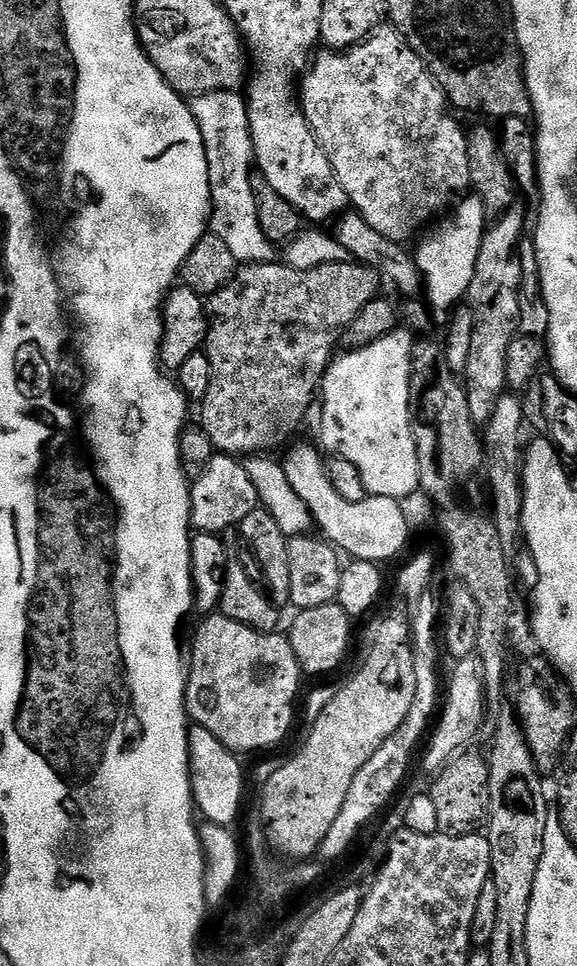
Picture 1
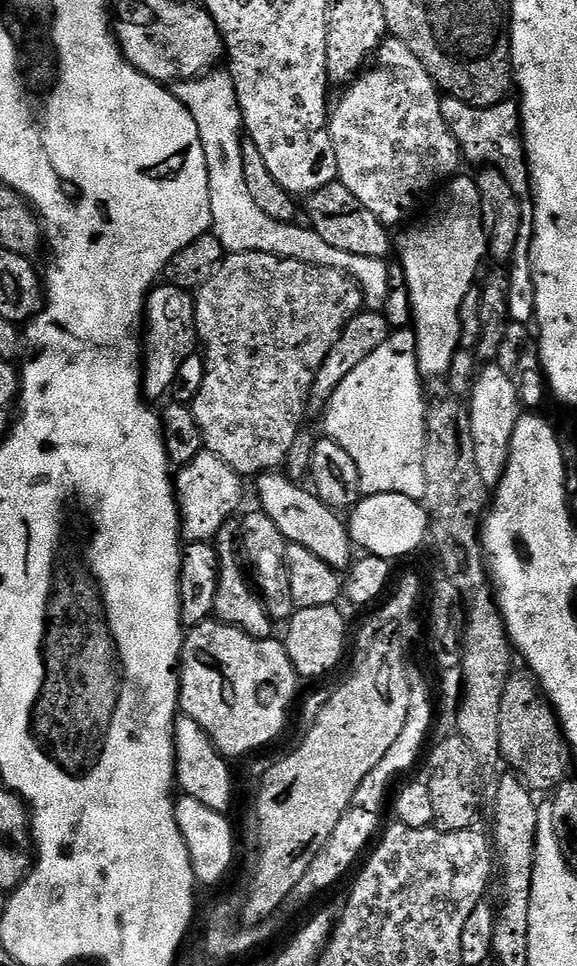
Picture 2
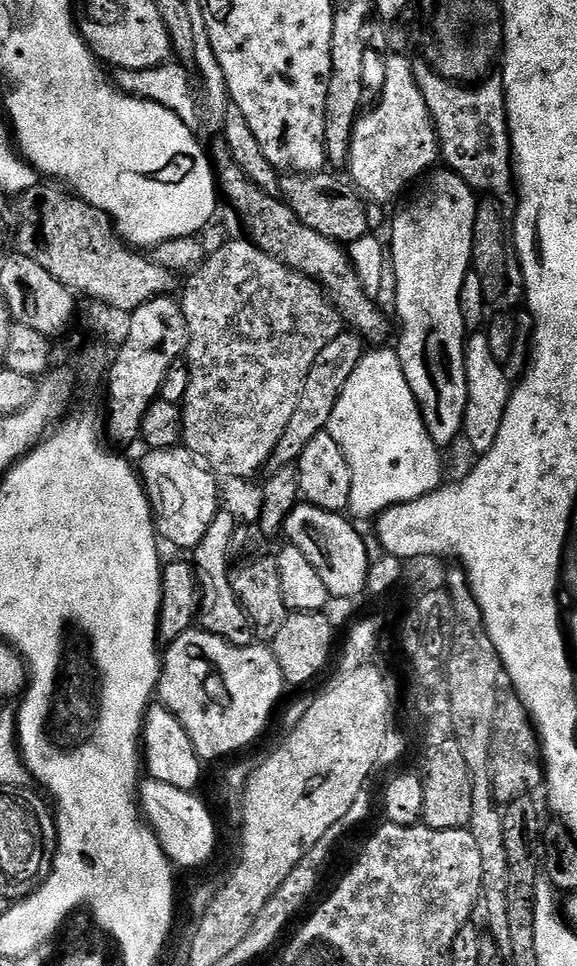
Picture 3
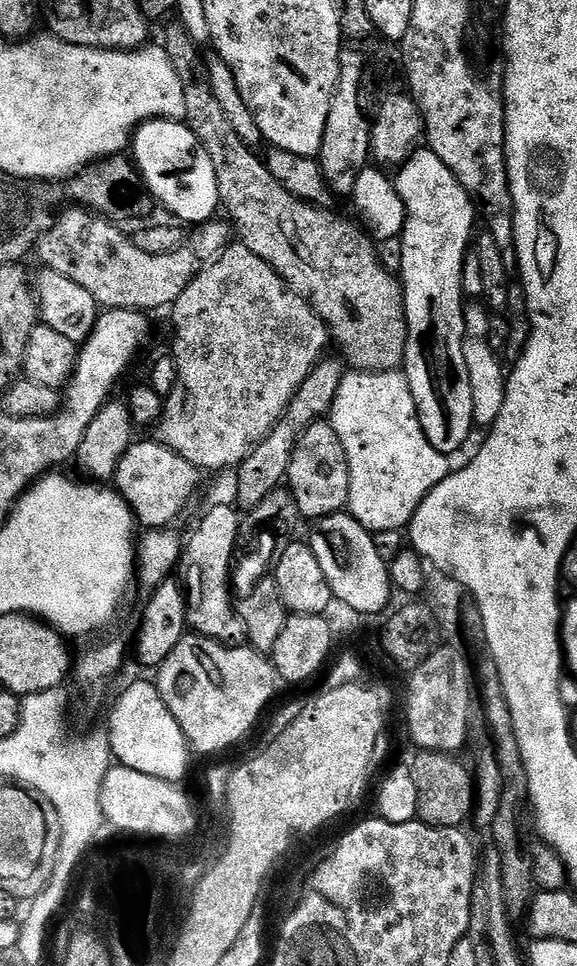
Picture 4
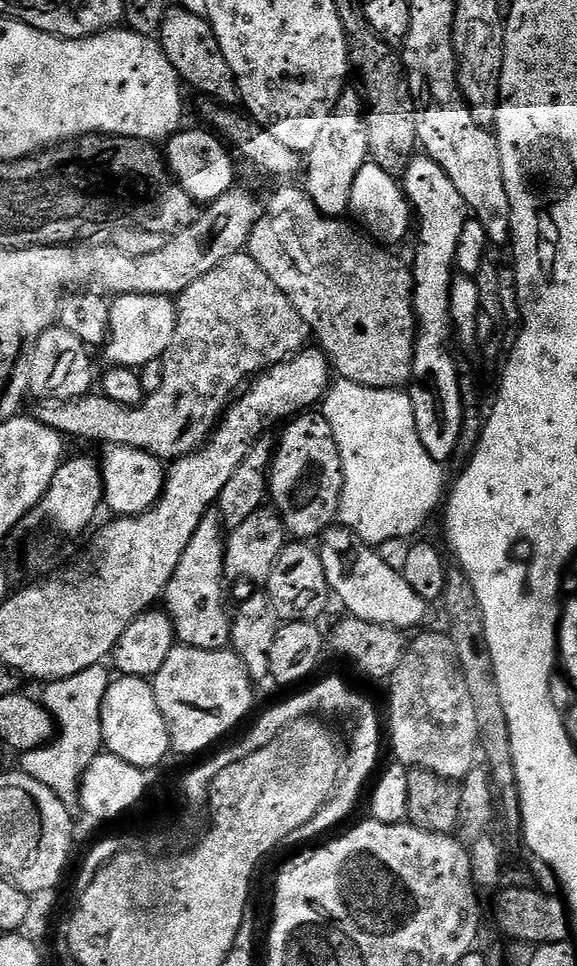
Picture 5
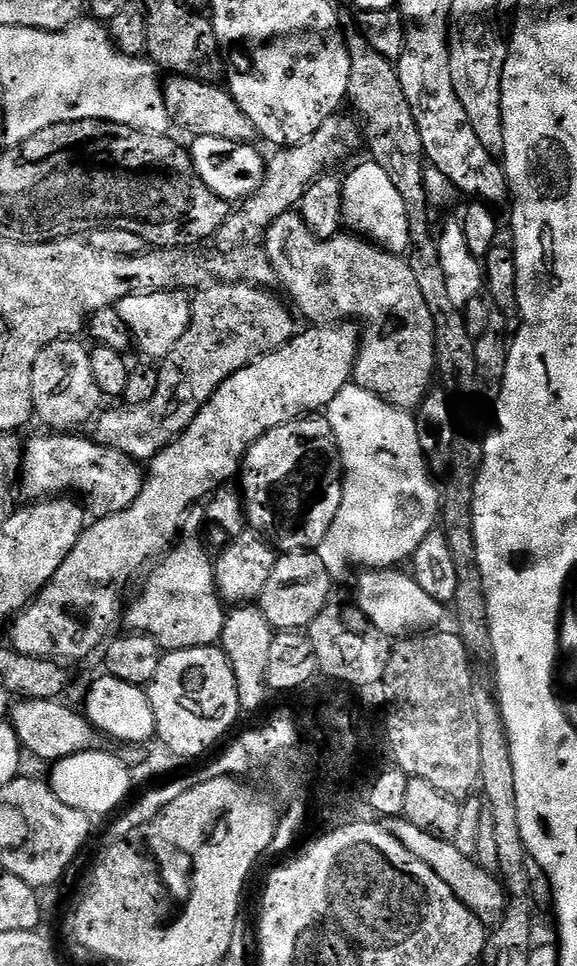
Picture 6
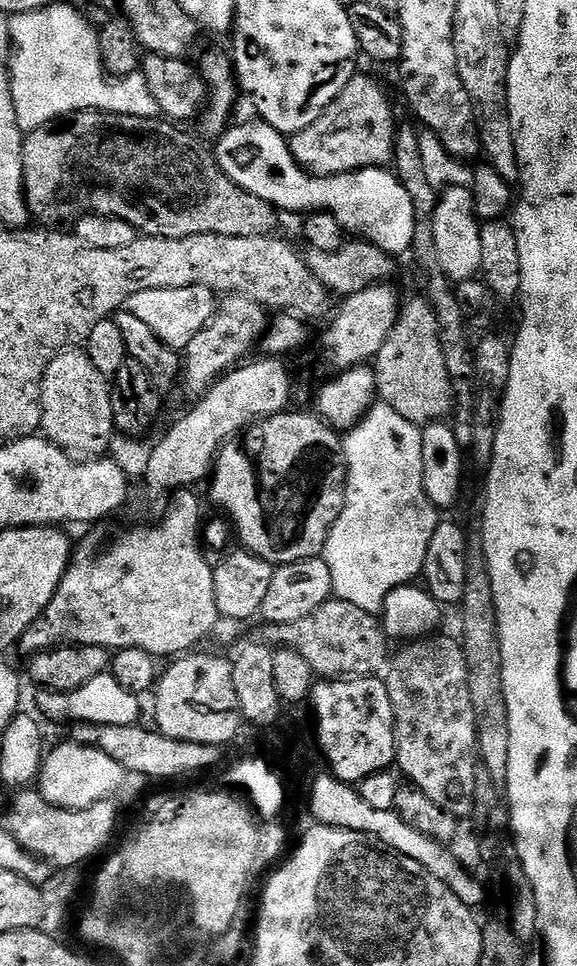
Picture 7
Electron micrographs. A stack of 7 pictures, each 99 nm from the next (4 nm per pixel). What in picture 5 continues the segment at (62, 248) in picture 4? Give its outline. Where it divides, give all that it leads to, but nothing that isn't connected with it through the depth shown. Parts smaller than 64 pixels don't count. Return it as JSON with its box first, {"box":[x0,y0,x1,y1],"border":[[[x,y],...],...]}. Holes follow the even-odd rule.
{"box":[92,187,262,298],"border":[[[233,187],[232,191],[223,192],[217,200],[211,201],[207,205],[208,216],[201,215],[187,224],[171,238],[165,239],[162,250],[146,254],[146,258],[130,258],[130,254],[122,254],[122,250],[111,246],[94,249],[92,272],[101,284],[99,287],[105,293],[112,292],[111,294],[116,296],[138,294],[142,298],[176,298],[186,290],[186,286],[190,286],[190,282],[198,282],[202,274],[210,274],[210,270],[226,262],[226,258],[245,251],[254,226],[260,221],[262,204],[259,199],[256,201],[246,189],[240,187]]]}

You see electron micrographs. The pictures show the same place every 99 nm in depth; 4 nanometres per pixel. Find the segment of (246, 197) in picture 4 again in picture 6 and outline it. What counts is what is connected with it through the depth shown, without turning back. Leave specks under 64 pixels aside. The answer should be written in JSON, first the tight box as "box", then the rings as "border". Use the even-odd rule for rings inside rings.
{"box":[262,210,438,409],"border":[[[296,210],[282,214],[267,228],[262,247],[268,253],[277,281],[284,283],[301,317],[304,315],[316,326],[353,318],[364,320],[366,335],[352,371],[357,386],[381,396],[395,408],[419,409],[433,391],[432,379],[435,381],[438,376],[436,327],[407,259],[356,234],[319,240]]]}

